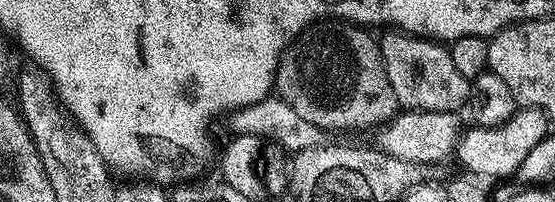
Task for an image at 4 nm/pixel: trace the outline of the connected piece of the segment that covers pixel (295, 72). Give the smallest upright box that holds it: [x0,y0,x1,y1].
[274,17,400,133]

